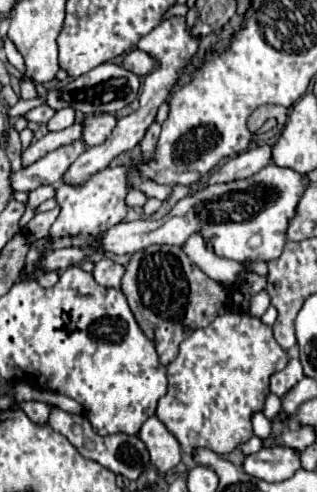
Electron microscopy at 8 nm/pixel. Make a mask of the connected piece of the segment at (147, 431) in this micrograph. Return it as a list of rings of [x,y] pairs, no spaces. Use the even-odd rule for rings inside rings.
[[[156,416],[144,422],[138,438],[144,440],[144,444],[148,446],[150,460],[160,472],[168,472],[180,464],[182,458],[180,444],[174,438],[174,434],[170,434],[170,430]]]

